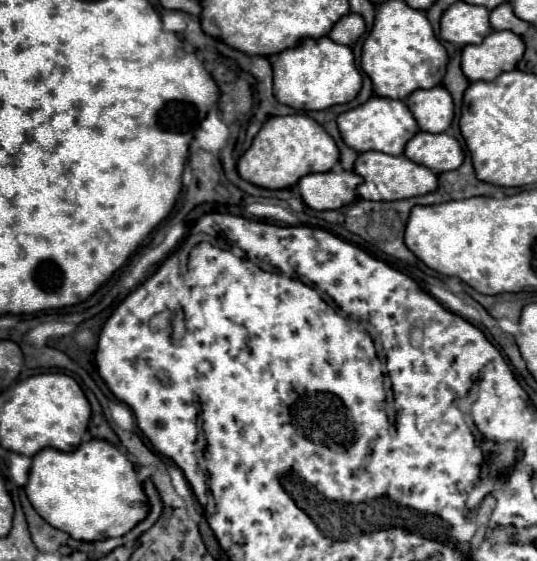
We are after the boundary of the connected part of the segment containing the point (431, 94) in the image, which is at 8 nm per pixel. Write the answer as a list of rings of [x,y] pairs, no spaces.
[[[443,86],[415,90],[415,94],[407,98],[407,106],[419,128],[433,134],[445,132],[453,120],[453,100]]]

